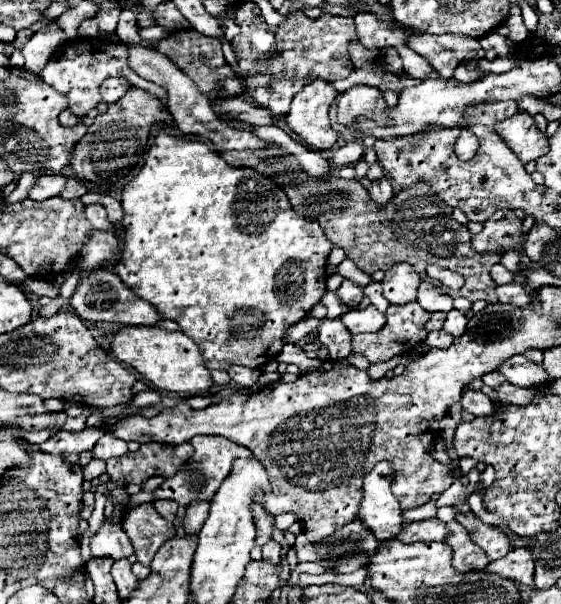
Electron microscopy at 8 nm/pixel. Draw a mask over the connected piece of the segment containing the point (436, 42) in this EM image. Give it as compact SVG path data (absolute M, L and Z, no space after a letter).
M403 30L407 36L407 46L413 48L417 54L421 54L433 70L441 72L443 78L451 78L453 72L463 60L471 58L475 50L479 50L479 40L469 40L463 36L429 36L429 34L411 34Z

